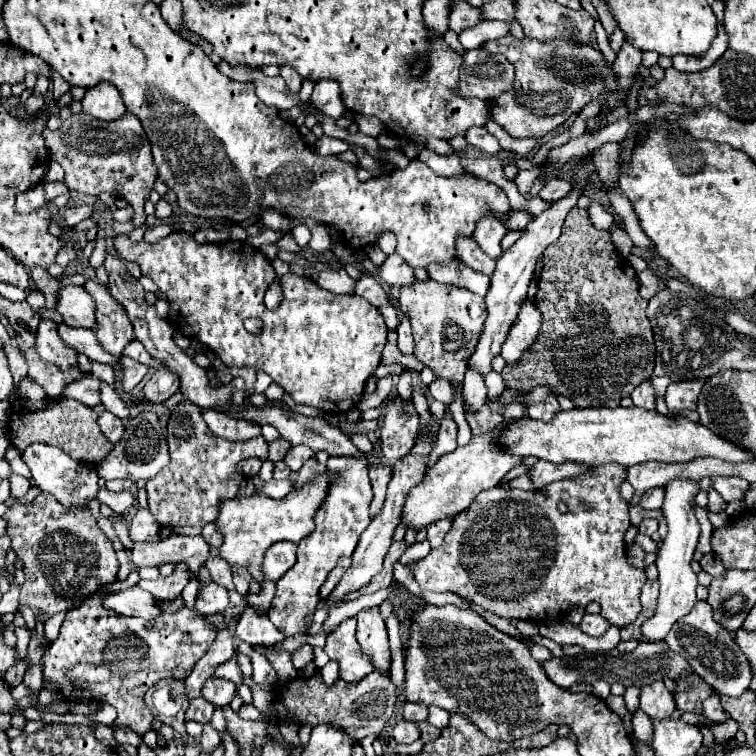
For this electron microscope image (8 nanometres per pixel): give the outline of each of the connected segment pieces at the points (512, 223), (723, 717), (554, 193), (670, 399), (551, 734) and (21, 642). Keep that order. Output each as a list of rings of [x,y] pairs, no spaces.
[[[510,210],[508,216],[510,216],[510,220],[504,224],[508,230],[522,230],[522,228],[534,218],[534,216],[528,214],[528,212],[516,212],[516,210]]]
[[[712,694],[710,698],[706,698],[706,702],[704,702],[704,714],[710,720],[714,720],[714,722],[726,722],[730,718],[728,712],[722,708],[718,694]]]
[[[552,178],[552,180],[540,190],[540,198],[544,198],[544,200],[560,200],[560,198],[568,196],[568,190],[572,190],[572,182],[570,182],[570,180]]]
[[[688,380],[688,382],[672,382],[664,394],[666,406],[672,414],[682,410],[696,410],[698,394],[704,380]]]
[[[548,726],[546,730],[542,730],[535,734],[535,747],[540,748],[549,745],[557,738],[558,726]]]
[[[14,628],[14,632],[16,632],[16,636],[18,636],[16,648],[18,648],[18,652],[20,652],[20,658],[24,658],[24,656],[26,656],[26,646],[28,646],[30,632],[28,632],[26,628]]]

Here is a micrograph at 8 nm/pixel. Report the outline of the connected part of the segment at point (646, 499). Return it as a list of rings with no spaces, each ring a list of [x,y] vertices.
[[[652,488],[640,496],[638,504],[644,510],[658,510],[658,508],[662,508],[662,502],[664,502],[664,488]]]

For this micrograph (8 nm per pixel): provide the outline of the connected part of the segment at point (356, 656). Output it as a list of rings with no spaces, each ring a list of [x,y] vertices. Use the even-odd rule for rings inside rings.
[[[348,618],[340,622],[340,626],[334,632],[328,634],[324,646],[330,660],[340,662],[340,678],[346,682],[356,682],[364,674],[374,672],[374,666],[360,650],[354,632],[356,632],[356,618]]]

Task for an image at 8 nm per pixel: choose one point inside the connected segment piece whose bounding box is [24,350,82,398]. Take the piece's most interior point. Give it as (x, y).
(52, 379)

